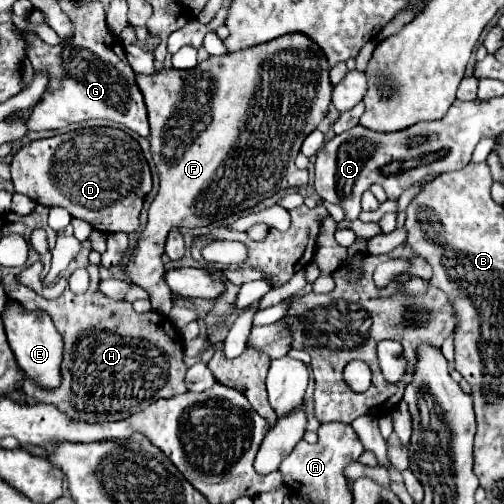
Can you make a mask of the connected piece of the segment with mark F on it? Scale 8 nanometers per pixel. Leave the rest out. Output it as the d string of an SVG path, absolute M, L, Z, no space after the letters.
M287 34L267 44L225 56L211 56L191 70L163 68L155 74L135 74L135 82L145 98L151 126L151 156L159 172L159 192L153 198L147 224L139 234L137 246L125 264L129 284L141 286L151 294L151 306L159 314L169 314L173 300L163 278L161 256L171 228L201 228L231 214L245 212L279 190L305 186L307 170L295 166L303 140L327 116L331 104L329 66L319 46L303 34Z

